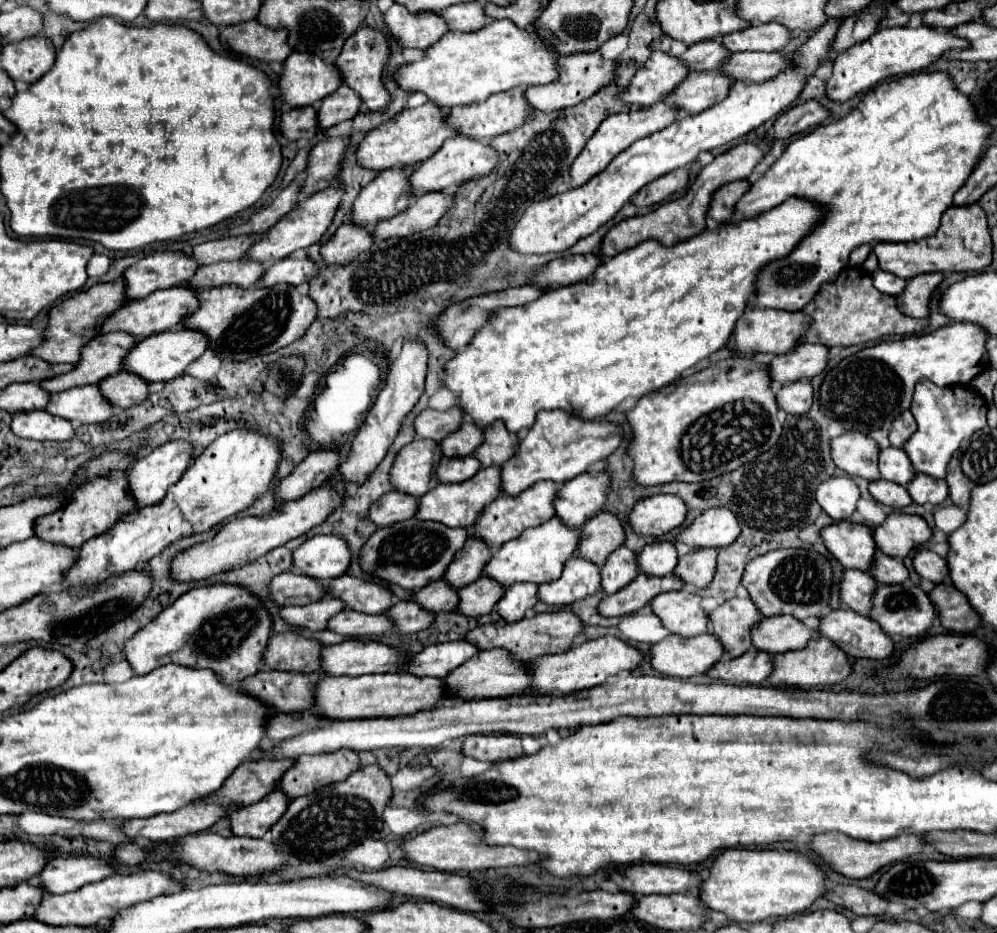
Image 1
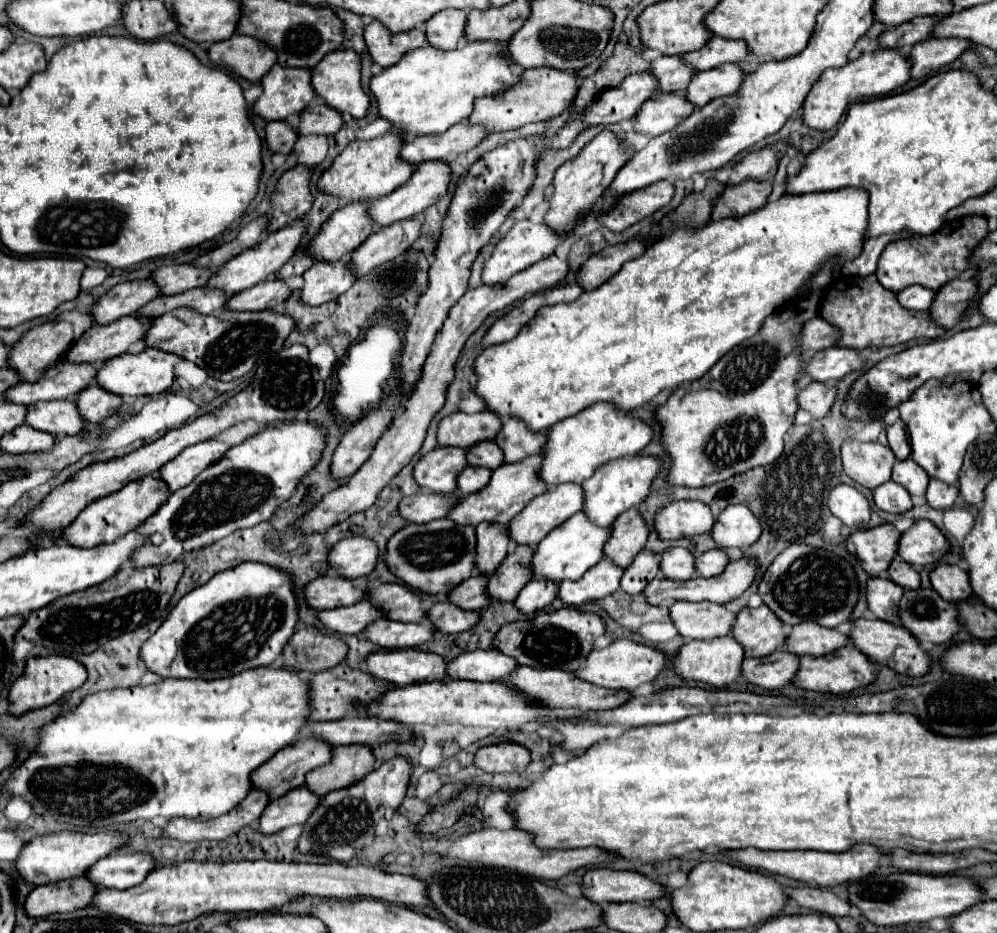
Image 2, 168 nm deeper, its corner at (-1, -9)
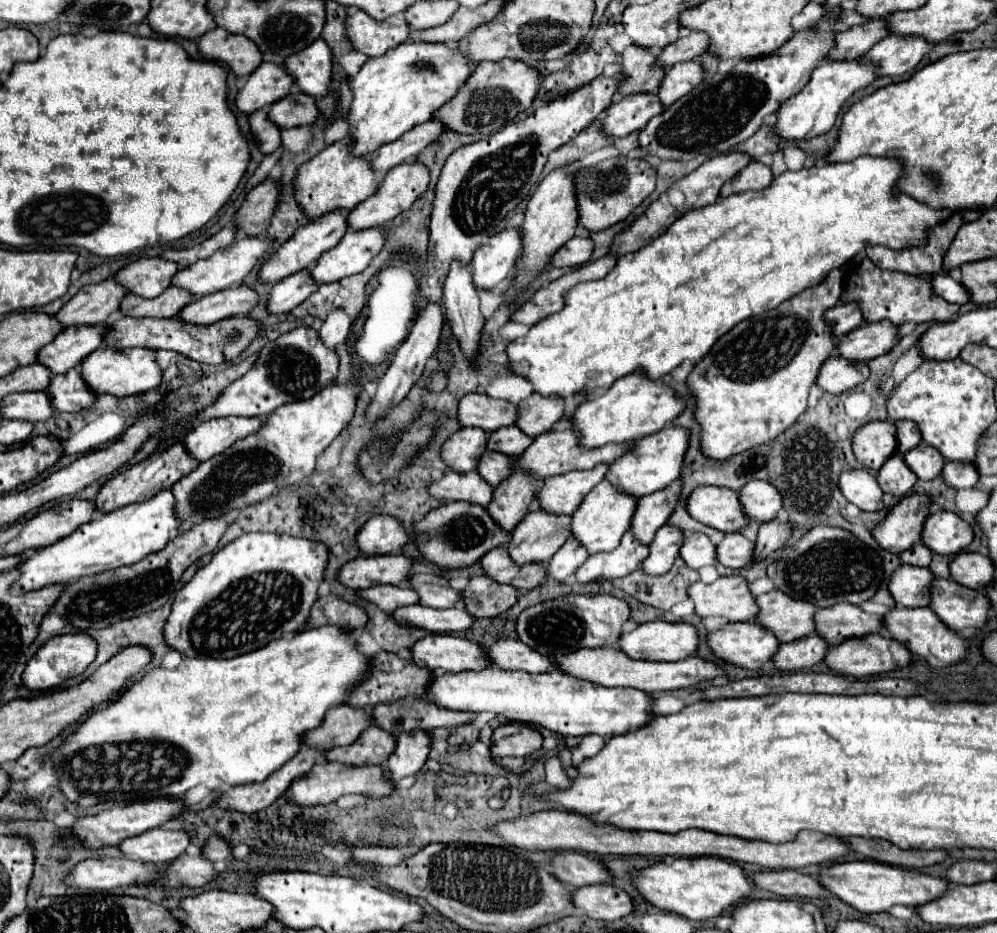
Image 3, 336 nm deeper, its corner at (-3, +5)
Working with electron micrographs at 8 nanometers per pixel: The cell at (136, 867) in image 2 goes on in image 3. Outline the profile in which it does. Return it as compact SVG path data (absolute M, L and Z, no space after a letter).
M154 828L140 836L126 838L120 850L130 858L140 858L144 862L174 862L178 854L184 854L190 838L184 830Z

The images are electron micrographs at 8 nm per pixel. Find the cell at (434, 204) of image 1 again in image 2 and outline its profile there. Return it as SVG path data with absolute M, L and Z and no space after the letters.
M408 218L370 234L352 252L352 258L350 258L352 270L356 272L356 276L364 276L372 272L376 266L394 260L394 256L398 256L402 250L414 244L416 236L420 236L420 228L422 228L422 220Z

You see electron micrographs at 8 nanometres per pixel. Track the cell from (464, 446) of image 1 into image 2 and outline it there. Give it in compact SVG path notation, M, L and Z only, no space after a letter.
M482 440L466 450L466 462L470 466L484 466L484 468L498 468L502 464L502 450L492 440Z

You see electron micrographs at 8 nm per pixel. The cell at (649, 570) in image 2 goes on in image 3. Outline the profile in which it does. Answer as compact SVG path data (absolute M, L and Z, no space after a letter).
M664 524L650 544L648 558L642 562L644 572L650 576L666 574L674 564L674 560L678 558L682 542L684 542L684 532L678 526Z

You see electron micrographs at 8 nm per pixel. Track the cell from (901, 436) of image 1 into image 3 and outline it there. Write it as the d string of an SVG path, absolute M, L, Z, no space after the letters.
M898 420L896 428L898 428L898 450L902 454L906 454L908 450L912 450L914 446L918 446L922 442L922 436L920 436L920 430L918 430L916 422Z

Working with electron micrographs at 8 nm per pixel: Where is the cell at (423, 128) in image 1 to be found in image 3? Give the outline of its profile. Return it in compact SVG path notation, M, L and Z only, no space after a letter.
M344 138L332 146L326 146L296 170L294 198L308 222L318 220L334 210L352 210L362 200L372 196L378 188L378 182L382 182L382 176L370 170L366 158L356 158L350 154L350 146L352 142Z

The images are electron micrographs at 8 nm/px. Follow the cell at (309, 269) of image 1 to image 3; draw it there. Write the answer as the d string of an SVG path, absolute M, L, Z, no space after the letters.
M234 286L202 298L194 298L188 306L178 312L178 320L186 324L214 324L222 318L246 316L256 306L258 294L246 286Z

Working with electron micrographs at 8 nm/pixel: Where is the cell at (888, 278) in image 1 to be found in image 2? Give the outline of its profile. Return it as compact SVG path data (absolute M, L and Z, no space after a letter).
M908 286L908 288L904 288L902 292L898 292L896 296L898 296L900 304L906 306L906 308L912 308L912 310L926 310L926 308L932 304L934 292L922 288L922 286Z

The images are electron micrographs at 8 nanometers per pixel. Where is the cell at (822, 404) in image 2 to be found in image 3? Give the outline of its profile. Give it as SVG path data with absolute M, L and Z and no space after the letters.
M830 356L820 368L816 384L830 394L840 394L866 382L870 370L864 362L850 362L842 356Z

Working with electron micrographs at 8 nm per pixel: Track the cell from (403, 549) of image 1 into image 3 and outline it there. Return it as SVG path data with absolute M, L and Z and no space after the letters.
M448 502L440 508L432 510L430 514L426 514L424 520L414 524L414 528L416 528L414 530L416 544L422 552L422 556L428 562L434 562L438 568L472 566L488 550L492 550L494 546L506 544L510 538L510 532L498 528L486 508L468 504L468 502Z

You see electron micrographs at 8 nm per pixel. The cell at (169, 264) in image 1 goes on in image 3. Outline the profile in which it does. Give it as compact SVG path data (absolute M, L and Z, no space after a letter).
M104 280L98 284L82 286L74 298L70 298L54 318L62 328L70 326L100 326L106 318L118 310L120 300L126 296L126 290L114 280Z

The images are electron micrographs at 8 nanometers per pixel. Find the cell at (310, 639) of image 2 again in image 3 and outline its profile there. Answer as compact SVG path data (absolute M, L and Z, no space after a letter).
M326 594L316 600L310 612L310 620L306 628L318 628L324 624L336 626L350 626L350 628L364 628L368 622L368 614L362 606L350 604L336 594Z

